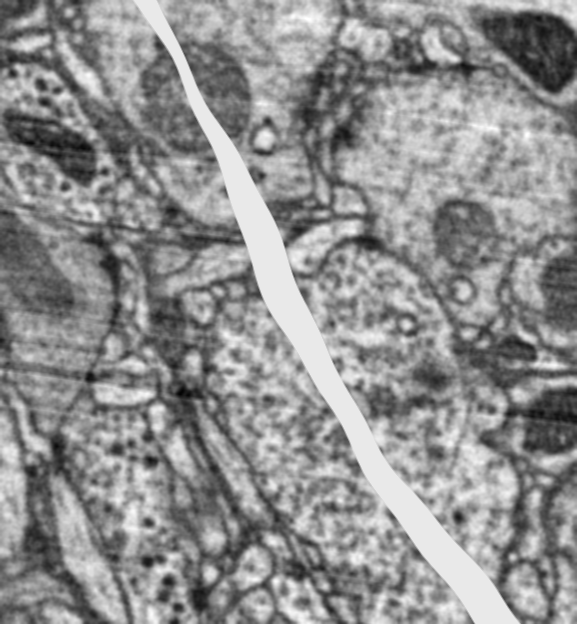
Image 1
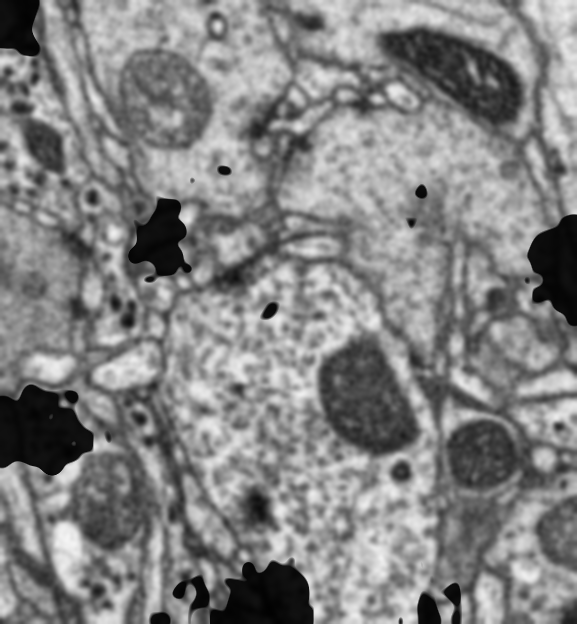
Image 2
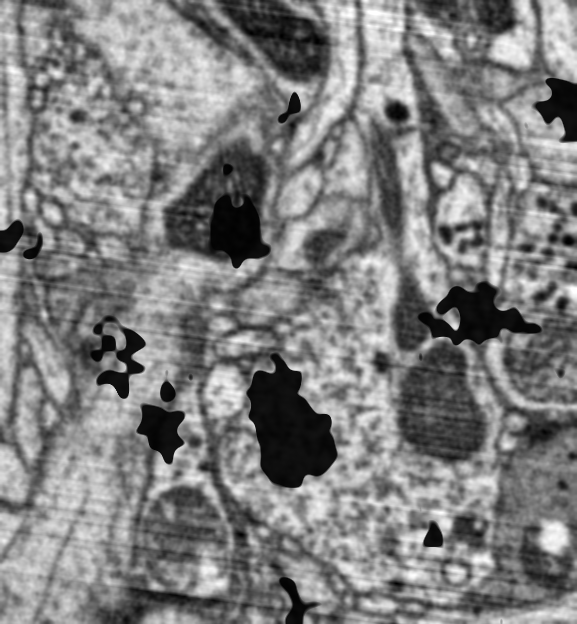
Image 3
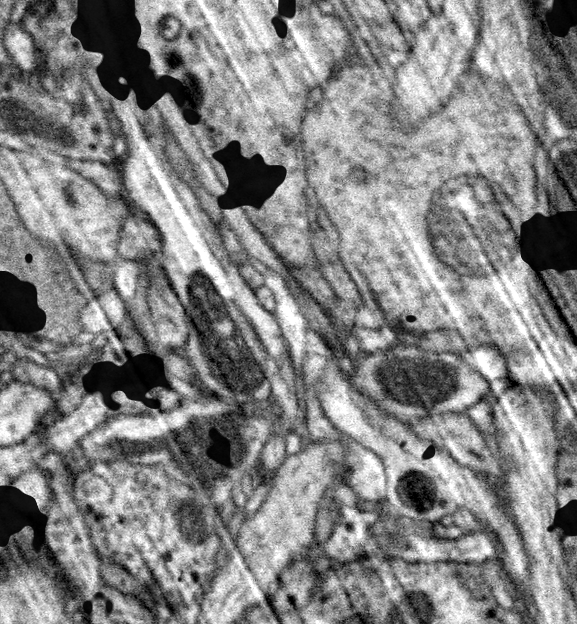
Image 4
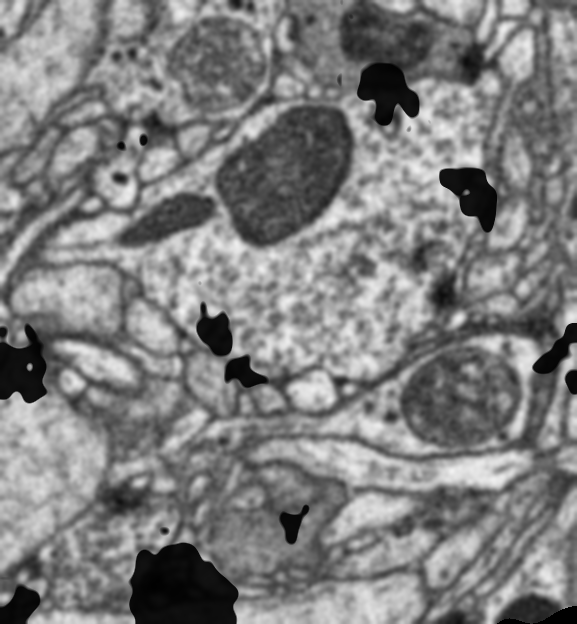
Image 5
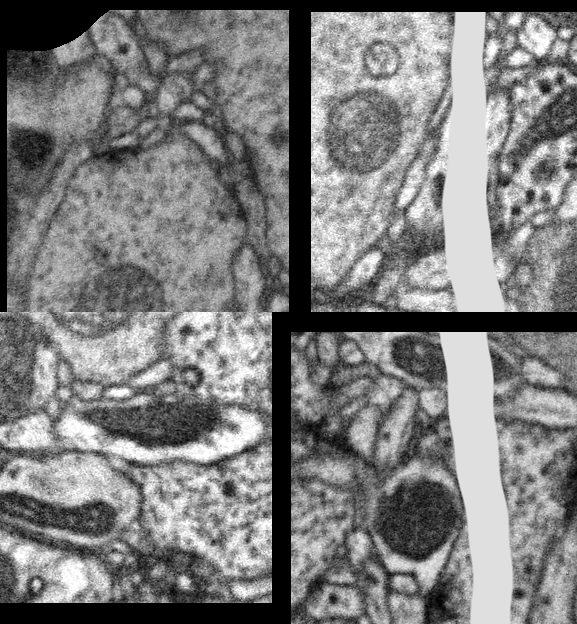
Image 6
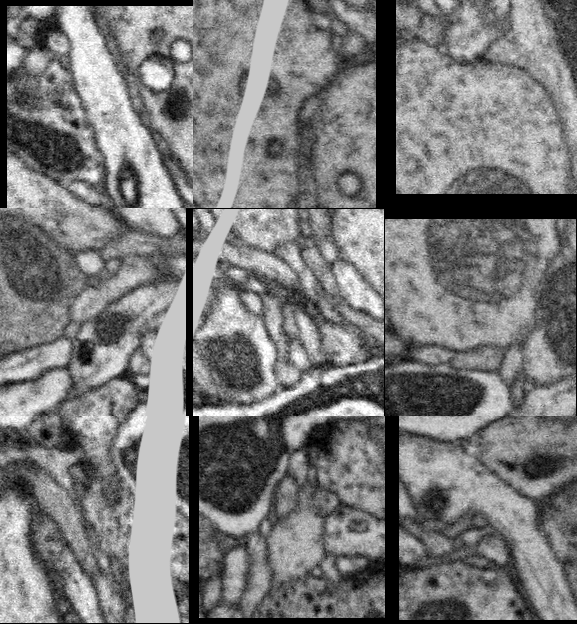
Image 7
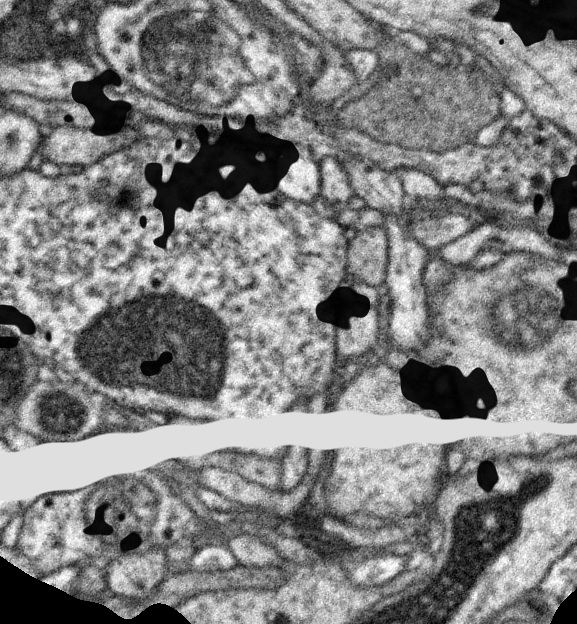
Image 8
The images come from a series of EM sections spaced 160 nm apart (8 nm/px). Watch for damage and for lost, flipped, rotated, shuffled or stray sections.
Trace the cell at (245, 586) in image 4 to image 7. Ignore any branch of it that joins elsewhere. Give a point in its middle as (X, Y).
(297, 544)

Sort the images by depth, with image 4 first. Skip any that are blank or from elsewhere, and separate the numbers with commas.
4, 7, 6, 1, 2, 8, 5, 3

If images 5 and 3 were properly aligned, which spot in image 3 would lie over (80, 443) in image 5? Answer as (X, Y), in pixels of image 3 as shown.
(197, 161)

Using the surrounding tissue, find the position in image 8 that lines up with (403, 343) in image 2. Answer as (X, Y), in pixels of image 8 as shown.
(190, 402)

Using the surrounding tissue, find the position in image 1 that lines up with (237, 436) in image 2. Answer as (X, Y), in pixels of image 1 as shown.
(289, 429)

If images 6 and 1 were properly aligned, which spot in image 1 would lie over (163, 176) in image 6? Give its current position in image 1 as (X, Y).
(407, 99)

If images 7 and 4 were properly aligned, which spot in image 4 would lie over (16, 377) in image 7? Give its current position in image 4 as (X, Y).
(46, 371)

